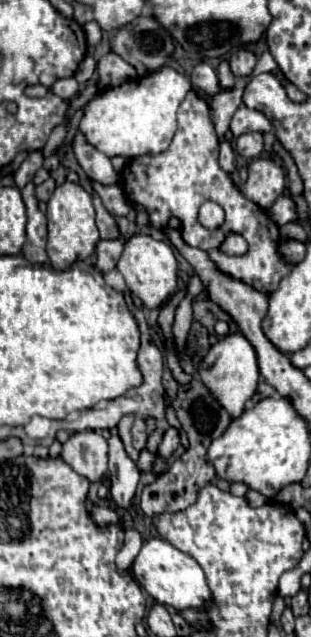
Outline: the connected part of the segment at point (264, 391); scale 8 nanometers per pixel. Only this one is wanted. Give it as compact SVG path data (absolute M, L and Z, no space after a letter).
M261 382L259 388L257 388L257 392L255 392L255 396L251 398L251 404L257 404L257 402L269 398L269 396L277 396L277 390L273 386L269 386L267 382Z

